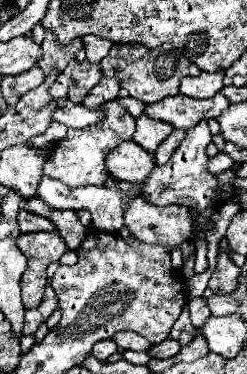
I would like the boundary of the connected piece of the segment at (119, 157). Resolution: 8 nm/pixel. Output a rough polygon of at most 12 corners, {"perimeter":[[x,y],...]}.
{"perimeter":[[133,140],[107,154],[115,180],[143,182],[155,156]]}

